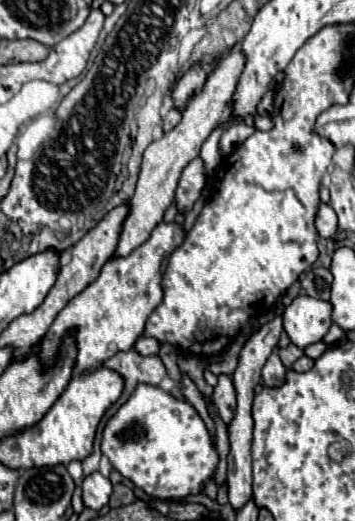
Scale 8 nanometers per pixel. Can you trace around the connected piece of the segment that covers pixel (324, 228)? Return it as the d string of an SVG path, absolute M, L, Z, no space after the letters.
M321 204L317 218L315 218L315 226L321 238L333 238L337 232L337 216L335 210L329 204Z

